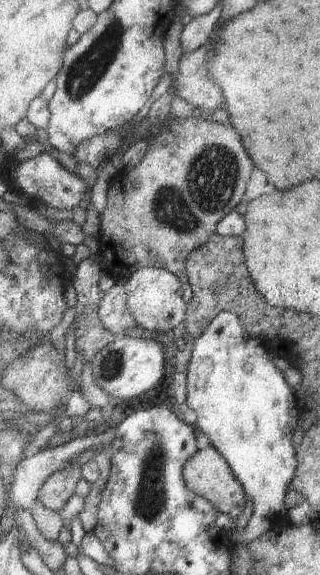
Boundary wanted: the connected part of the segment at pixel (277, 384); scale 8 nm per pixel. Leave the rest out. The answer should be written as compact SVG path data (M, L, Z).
M230 311L219 312L205 329L205 333L195 339L188 365L186 403L197 414L196 425L227 461L245 490L247 500L253 502L254 511L248 525L244 531L235 530L229 538L235 548L259 539L271 529L275 519L283 518L283 514L289 513L285 498L288 488L292 488L291 481L297 471L295 446L291 443L299 420L297 393L287 384L283 372L275 367L271 353L261 345L260 339L247 337L238 315Z

